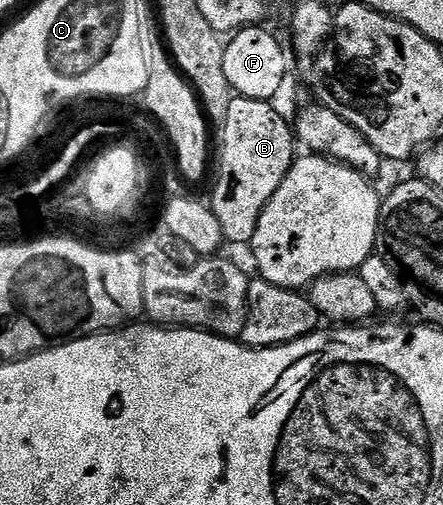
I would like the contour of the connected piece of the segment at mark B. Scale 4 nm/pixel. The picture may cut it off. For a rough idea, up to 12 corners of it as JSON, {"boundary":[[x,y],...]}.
{"boundary":[[231,97],[208,205],[248,244],[296,161],[273,101]]}

